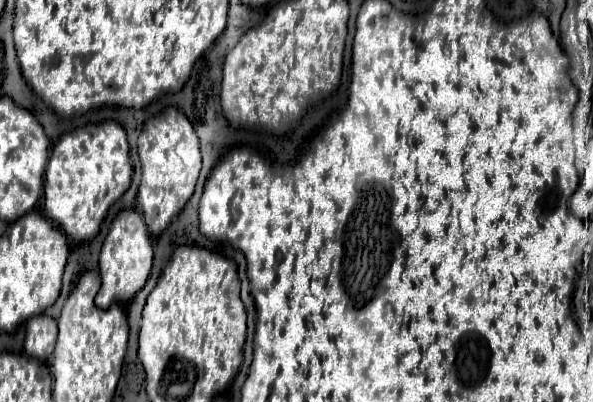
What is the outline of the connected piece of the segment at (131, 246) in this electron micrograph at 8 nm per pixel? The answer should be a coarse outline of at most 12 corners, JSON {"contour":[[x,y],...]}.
{"contour":[[137,211],[111,223],[95,305],[127,305],[147,283],[153,245]]}

